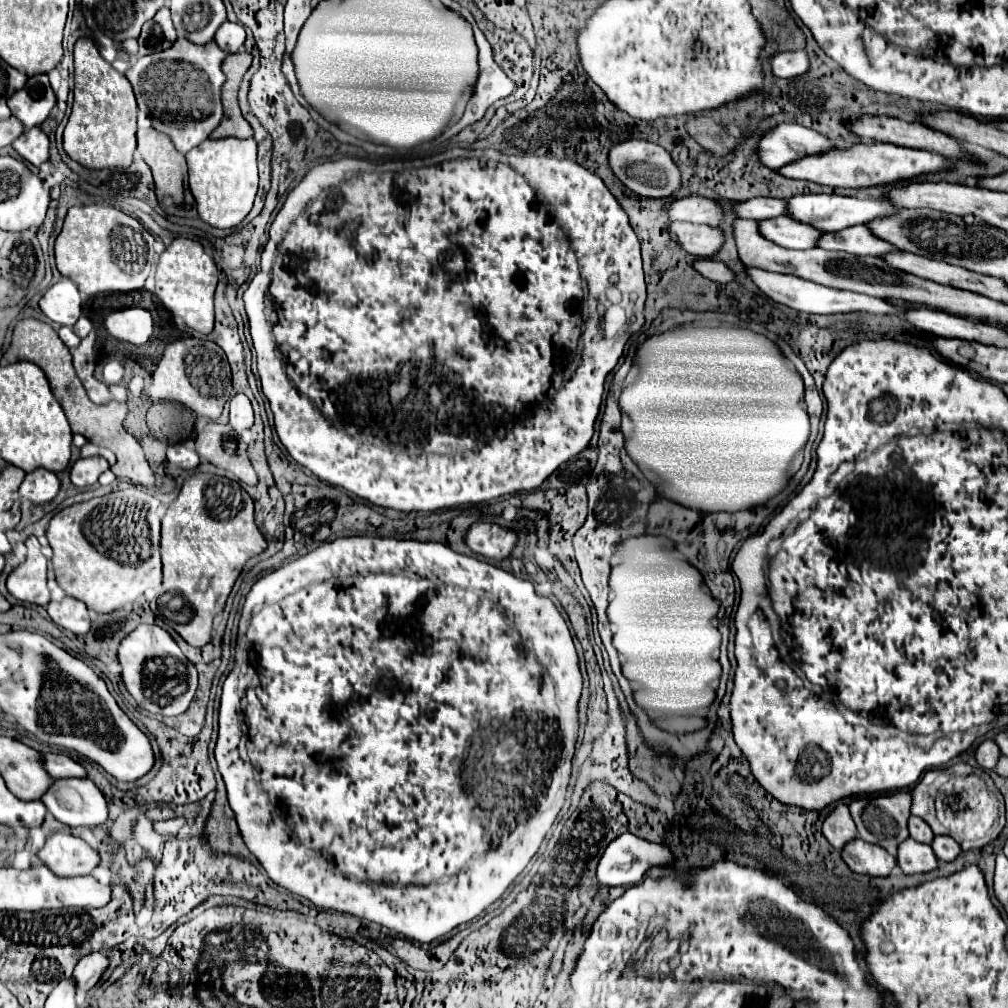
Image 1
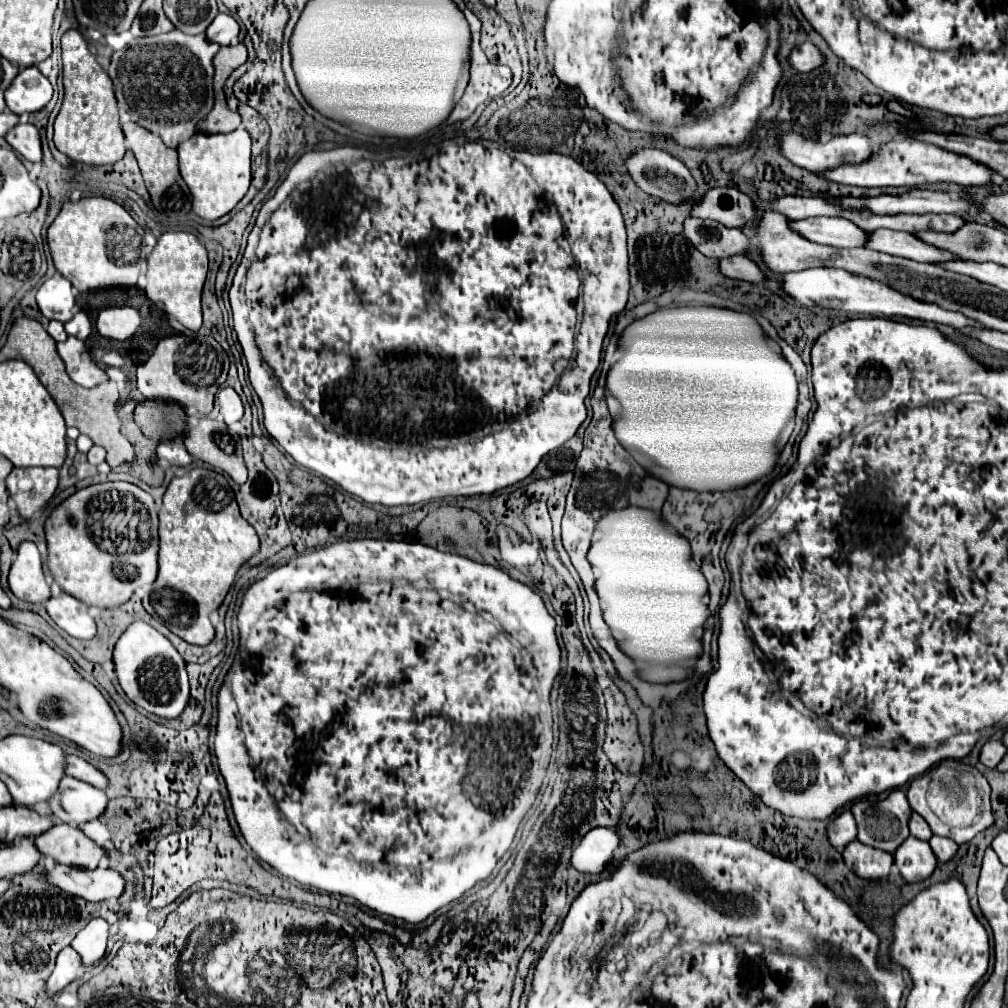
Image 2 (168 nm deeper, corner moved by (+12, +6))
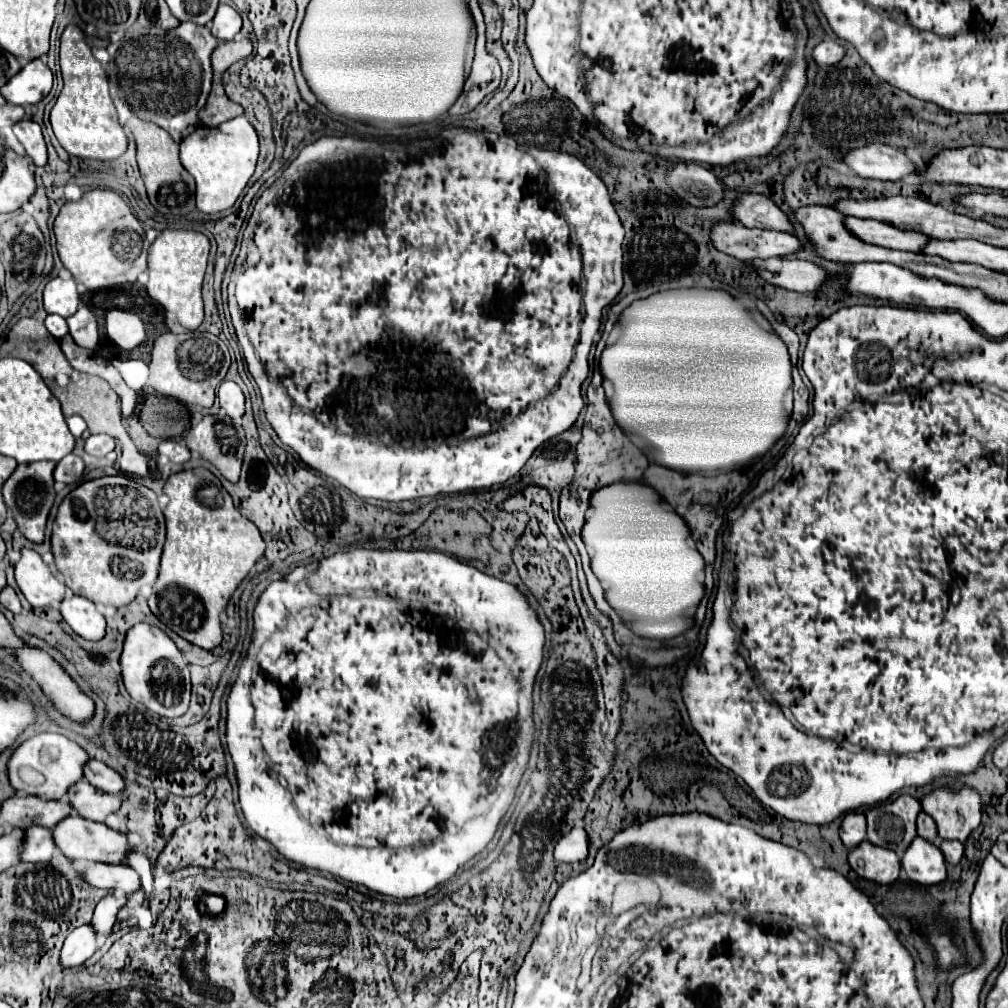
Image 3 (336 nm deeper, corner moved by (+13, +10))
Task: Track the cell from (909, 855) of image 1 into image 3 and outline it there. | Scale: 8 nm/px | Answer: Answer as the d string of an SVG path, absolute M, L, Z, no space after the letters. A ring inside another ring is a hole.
M914 837L902 857L902 869L908 879L920 885L936 885L946 879L946 861L940 849L924 841L922 837Z

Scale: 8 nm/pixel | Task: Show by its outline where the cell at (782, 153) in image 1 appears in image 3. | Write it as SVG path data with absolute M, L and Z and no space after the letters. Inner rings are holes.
M872 143L872 145L848 149L842 155L842 161L856 175L868 179L900 181L916 171L916 165L904 155L904 151L884 143Z

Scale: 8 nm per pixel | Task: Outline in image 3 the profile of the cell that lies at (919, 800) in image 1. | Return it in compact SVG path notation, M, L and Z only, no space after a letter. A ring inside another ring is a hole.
M968 785L960 789L938 787L924 795L920 805L938 823L938 835L942 839L958 839L964 843L982 819L980 793Z

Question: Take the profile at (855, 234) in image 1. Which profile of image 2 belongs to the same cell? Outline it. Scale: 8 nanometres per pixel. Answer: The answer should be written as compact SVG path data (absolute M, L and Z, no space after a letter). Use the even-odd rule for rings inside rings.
M877 229L875 233L869 233L869 249L921 261L921 263L945 263L945 261L955 261L959 259L955 253L937 249L919 237L911 233L901 233L901 231L889 231L889 229Z

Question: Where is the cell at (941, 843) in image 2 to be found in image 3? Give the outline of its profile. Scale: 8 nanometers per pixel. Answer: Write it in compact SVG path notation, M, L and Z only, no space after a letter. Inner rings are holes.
M942 839L940 841L940 851L944 853L944 859L948 865L956 865L960 861L960 857L964 855L964 845L960 841L950 841L950 839Z

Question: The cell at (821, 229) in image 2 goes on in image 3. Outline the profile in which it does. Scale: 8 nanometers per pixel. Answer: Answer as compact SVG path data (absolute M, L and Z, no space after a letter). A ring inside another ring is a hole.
M844 217L844 227L864 243L888 247L888 249L902 249L902 251L920 251L920 247L930 241L930 237L922 233L908 233L894 229L888 223L874 221L874 219L858 219L858 217Z

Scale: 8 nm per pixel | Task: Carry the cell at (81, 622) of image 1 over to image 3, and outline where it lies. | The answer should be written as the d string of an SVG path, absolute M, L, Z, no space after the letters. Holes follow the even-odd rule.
M74 595L62 601L60 613L76 635L90 639L90 641L98 641L104 637L106 621L92 601Z

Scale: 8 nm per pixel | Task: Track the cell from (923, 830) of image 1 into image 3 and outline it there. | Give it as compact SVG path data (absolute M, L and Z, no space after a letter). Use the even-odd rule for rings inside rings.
M920 811L920 815L918 815L918 821L916 821L916 827L918 827L918 835L920 835L922 839L926 839L926 841L932 841L932 843L936 843L936 841L938 841L936 823L934 823L934 819L932 819L928 813Z

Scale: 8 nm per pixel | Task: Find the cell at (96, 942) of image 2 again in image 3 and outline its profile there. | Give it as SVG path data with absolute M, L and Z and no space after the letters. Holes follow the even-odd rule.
M106 895L98 905L96 905L96 911L94 911L94 917L92 917L92 929L96 933L102 933L104 929L112 929L112 925L116 923L116 913L118 909L124 905L124 897L122 899L116 899L112 895Z

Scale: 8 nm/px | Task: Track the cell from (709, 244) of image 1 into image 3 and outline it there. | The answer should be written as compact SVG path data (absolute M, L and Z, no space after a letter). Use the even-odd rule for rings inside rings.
M718 221L718 223L712 225L710 241L720 253L726 253L726 255L730 255L738 261L750 261L750 259L756 259L756 257L770 259L770 257L780 257L780 255L788 255L788 253L794 253L794 251L802 249L802 243L796 237L792 237L790 233L748 229L740 223L724 223L724 221Z

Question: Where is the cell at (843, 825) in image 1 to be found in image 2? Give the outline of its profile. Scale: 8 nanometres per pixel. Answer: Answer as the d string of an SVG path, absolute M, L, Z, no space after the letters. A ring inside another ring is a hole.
M843 811L839 817L835 817L829 823L827 835L829 835L829 841L831 841L831 845L835 849L843 849L851 841L855 841L857 839L857 823L855 823L853 813L851 811Z

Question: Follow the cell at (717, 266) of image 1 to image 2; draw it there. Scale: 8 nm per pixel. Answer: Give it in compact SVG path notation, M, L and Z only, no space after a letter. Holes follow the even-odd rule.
M745 255L721 259L719 265L721 265L721 273L731 279L741 279L741 281L749 281L749 283L763 283L765 281L763 269Z

